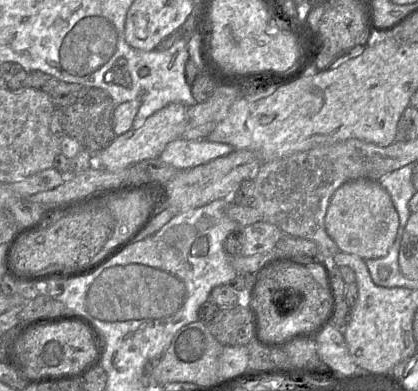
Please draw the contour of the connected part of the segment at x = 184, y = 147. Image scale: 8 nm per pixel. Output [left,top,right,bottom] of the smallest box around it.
[159,138,234,169]

